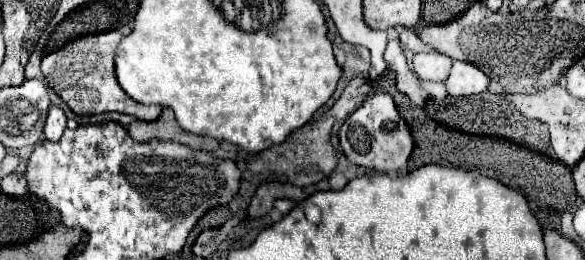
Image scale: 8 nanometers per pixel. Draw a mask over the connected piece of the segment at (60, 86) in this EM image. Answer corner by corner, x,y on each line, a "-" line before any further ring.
126,27
110,29
104,33
94,33
94,35
84,35
82,39
74,39
66,43
66,47
54,51
54,55
46,55
46,59
42,59
42,73
48,85
54,89
56,95
62,97
62,101
76,115
96,115
104,111
118,111
118,113
128,113
142,121
158,119
162,107
142,105
130,99
122,91
122,87
118,87
118,81
114,79
114,51
120,39
126,35
128,35

